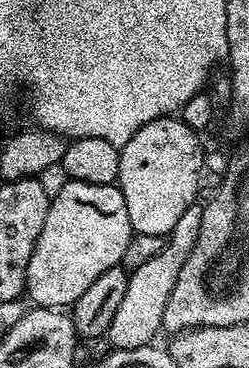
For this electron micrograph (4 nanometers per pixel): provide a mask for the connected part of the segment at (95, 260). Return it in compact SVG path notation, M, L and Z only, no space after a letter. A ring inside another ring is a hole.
M67 180L64 185L59 193L51 196L45 226L41 226L33 258L29 258L26 295L31 296L32 305L41 308L63 310L74 306L77 298L81 298L105 270L123 264L123 255L133 235L123 191L115 184L97 186Z

